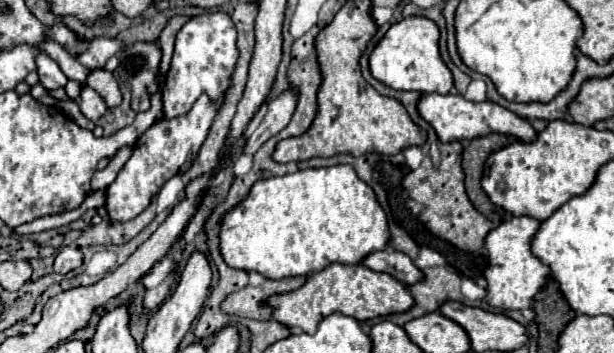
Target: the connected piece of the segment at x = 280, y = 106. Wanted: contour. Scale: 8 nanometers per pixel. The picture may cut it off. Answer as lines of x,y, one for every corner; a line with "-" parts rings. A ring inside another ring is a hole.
288,87
284,93
280,93
276,99
272,99
268,103
268,111
266,111
264,119
260,121
256,131
246,139
244,153
256,153
264,141
268,141
278,131
282,131
290,123
296,103
298,103
298,89
296,87

